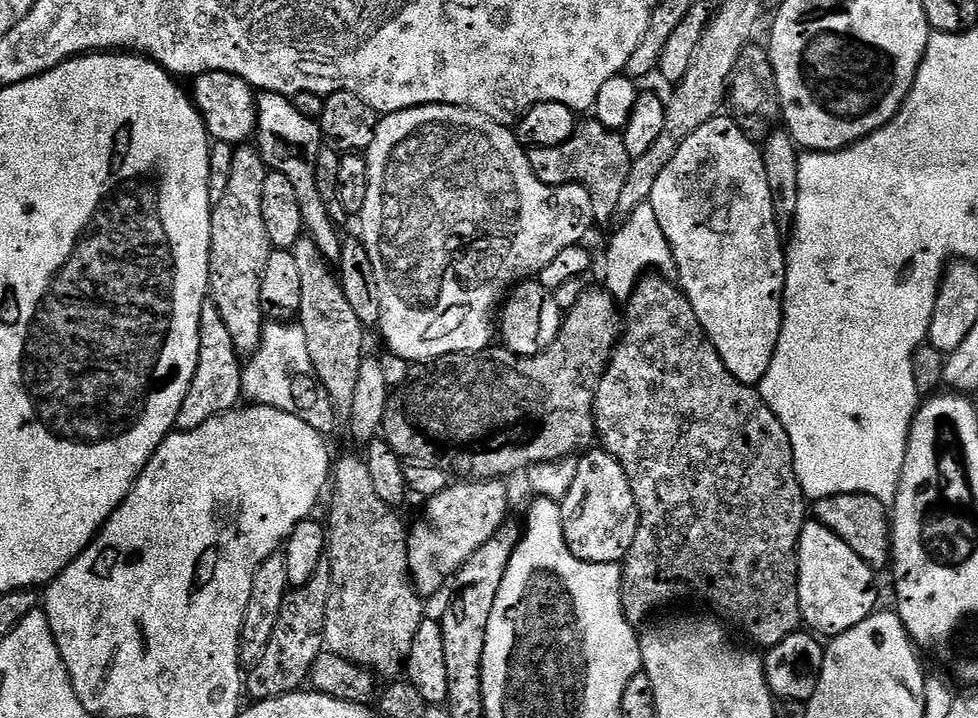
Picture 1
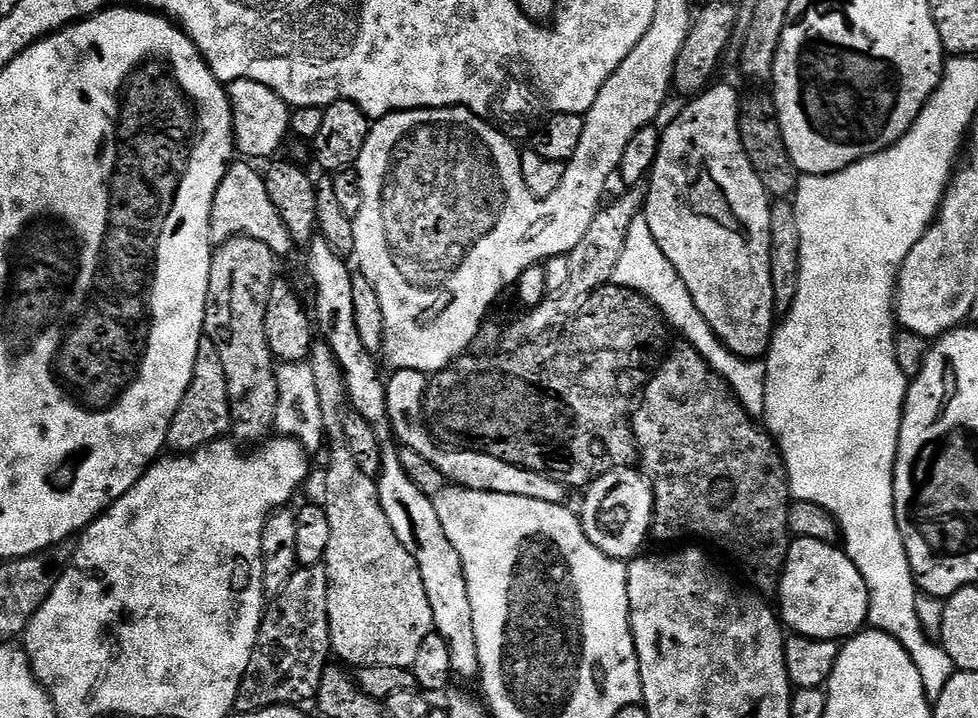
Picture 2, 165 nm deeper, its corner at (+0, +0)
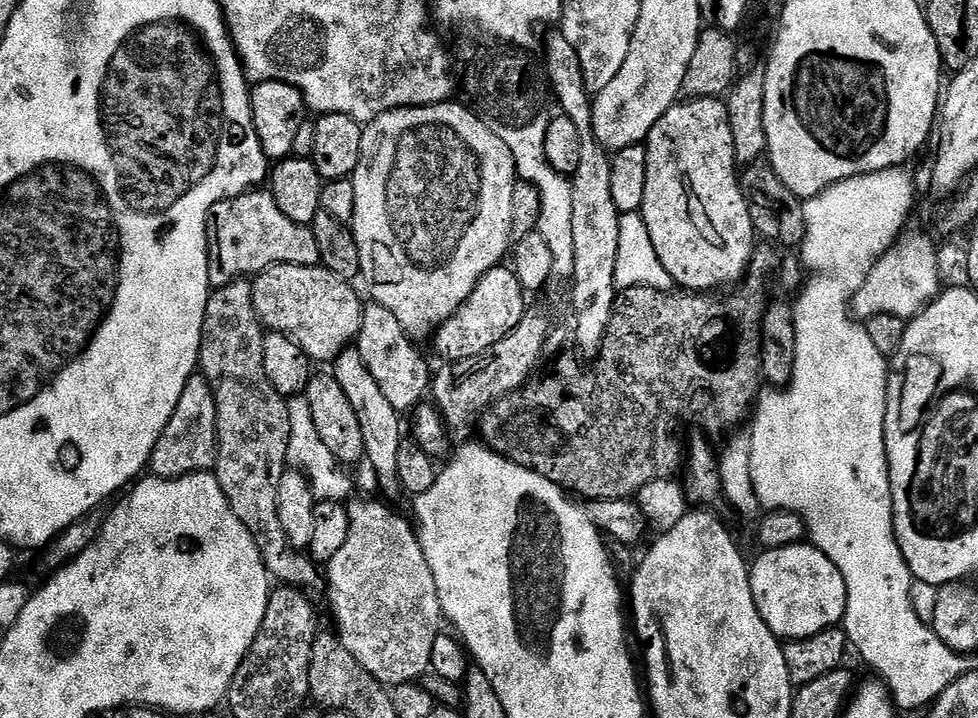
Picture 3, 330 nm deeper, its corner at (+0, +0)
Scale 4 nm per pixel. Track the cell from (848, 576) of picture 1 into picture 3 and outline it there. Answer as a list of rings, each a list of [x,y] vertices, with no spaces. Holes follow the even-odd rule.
[[[801,542],[785,548],[770,548],[759,554],[761,556],[750,564],[750,590],[754,594],[758,614],[762,614],[766,626],[770,626],[772,633],[781,641],[810,638],[822,630],[837,627],[843,621],[846,614],[846,582],[838,566],[834,566],[834,562],[830,562],[830,558],[826,558],[826,554],[822,554],[815,544]]]

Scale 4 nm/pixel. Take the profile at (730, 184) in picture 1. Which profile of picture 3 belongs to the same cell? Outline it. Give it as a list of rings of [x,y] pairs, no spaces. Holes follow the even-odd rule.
[[[720,98],[685,99],[683,102],[675,103],[666,114],[662,114],[662,118],[658,118],[656,125],[648,132],[646,141],[646,198],[640,207],[640,212],[646,222],[646,230],[650,230],[650,242],[654,242],[654,254],[658,254],[658,262],[662,262],[662,266],[666,266],[666,274],[670,274],[673,285],[689,292],[710,292],[735,286],[744,279],[748,271],[748,263],[752,261],[752,254],[758,247],[758,233],[756,227],[752,225],[748,206],[748,197],[744,195],[742,176],[736,163],[734,134],[730,134],[727,103]]]

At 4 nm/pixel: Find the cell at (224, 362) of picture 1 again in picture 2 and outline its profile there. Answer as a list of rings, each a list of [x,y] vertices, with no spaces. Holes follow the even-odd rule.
[[[201,343],[190,386],[168,427],[167,447],[176,454],[196,452],[207,444],[214,444],[227,437],[231,427],[232,411],[228,409],[228,387],[226,374],[222,370],[222,358],[218,358],[212,344]]]

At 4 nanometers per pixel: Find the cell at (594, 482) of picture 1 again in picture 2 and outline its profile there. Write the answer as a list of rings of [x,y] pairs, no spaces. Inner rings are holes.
[[[632,466],[616,468],[588,485],[579,505],[578,519],[586,538],[598,552],[628,562],[643,549],[640,547],[644,543],[649,543],[655,507],[652,485],[643,475]]]

